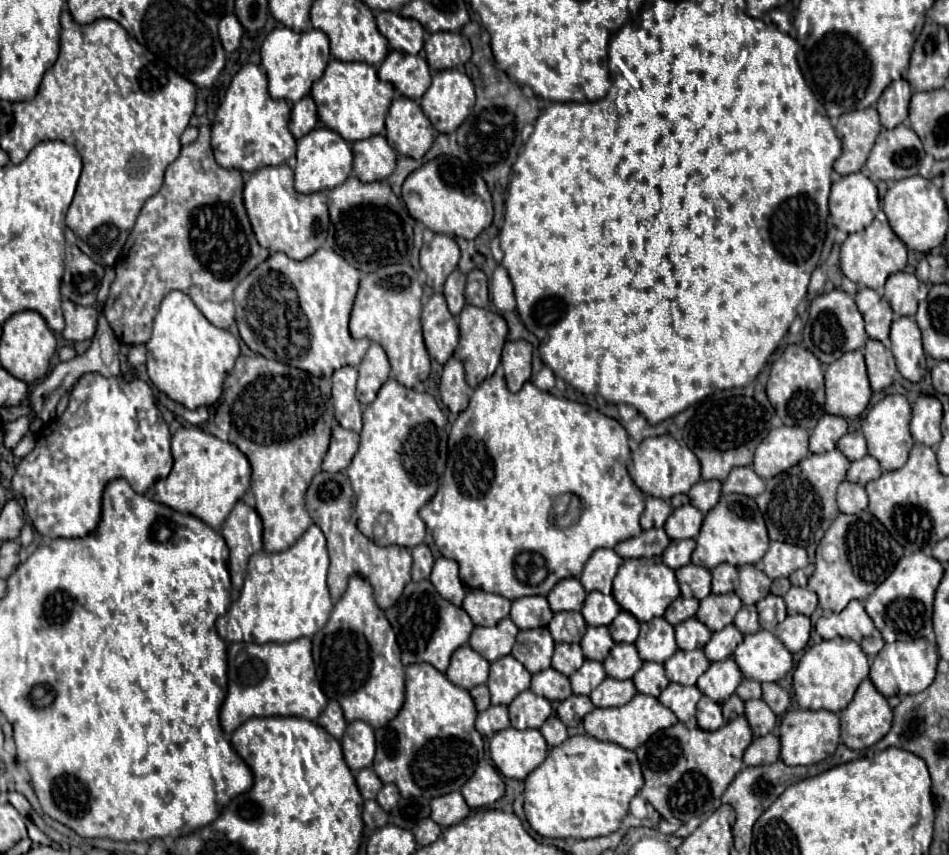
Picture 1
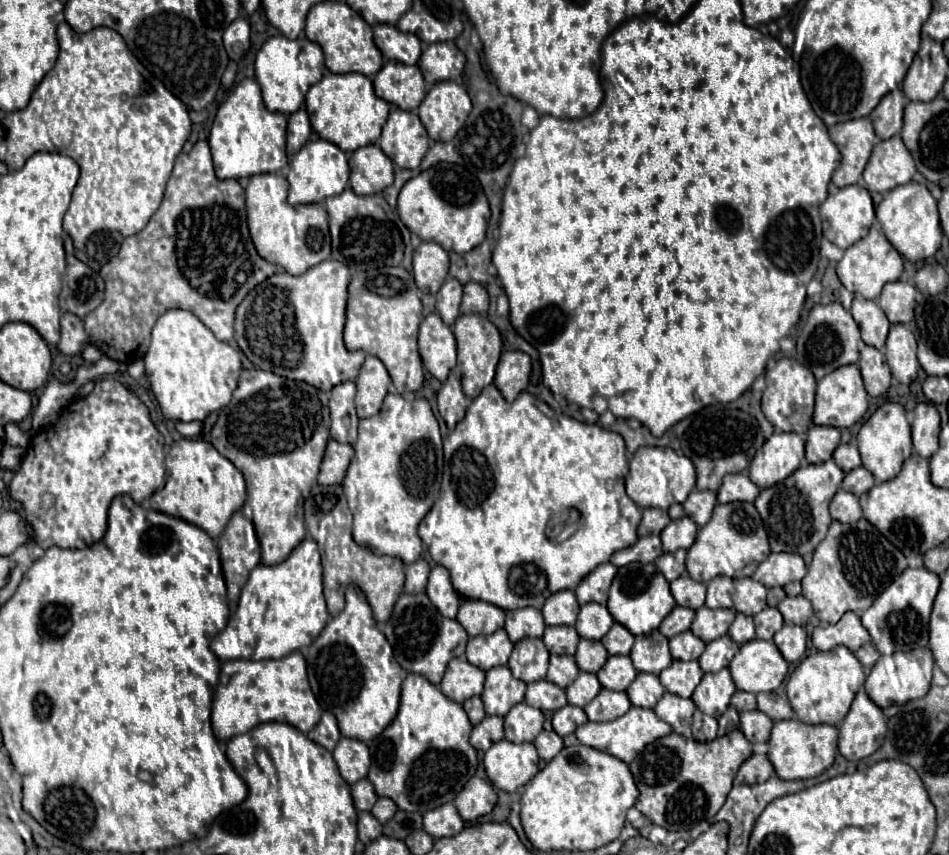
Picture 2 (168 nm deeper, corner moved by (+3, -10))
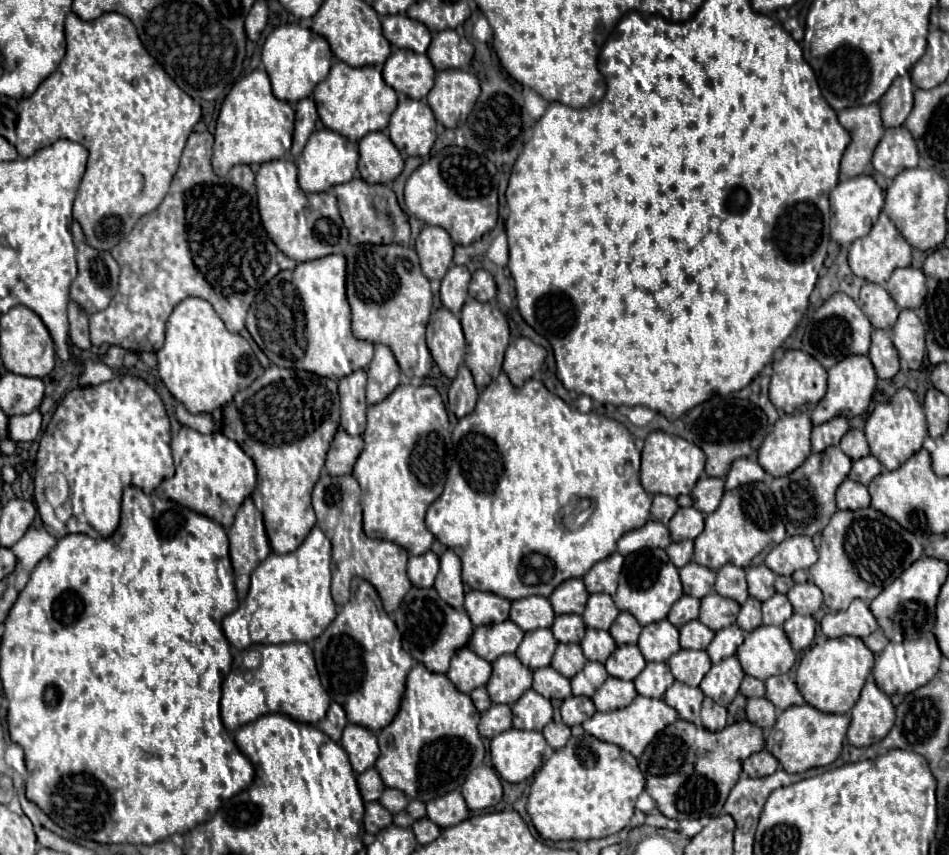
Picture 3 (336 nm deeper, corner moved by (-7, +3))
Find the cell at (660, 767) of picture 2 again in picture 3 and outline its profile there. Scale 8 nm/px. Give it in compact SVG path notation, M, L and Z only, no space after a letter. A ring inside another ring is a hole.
M677 720L653 738L639 758L639 768L645 776L647 794L667 818L715 818L721 814L731 786L739 780L743 760L763 748L763 730L747 720L725 726L719 732L709 732L687 720Z

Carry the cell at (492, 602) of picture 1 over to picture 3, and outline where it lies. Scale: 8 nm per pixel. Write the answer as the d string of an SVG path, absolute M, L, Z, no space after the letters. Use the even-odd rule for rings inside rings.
M471 590L465 594L465 612L471 618L473 626L497 624L509 618L511 602L507 598L499 598L491 592Z

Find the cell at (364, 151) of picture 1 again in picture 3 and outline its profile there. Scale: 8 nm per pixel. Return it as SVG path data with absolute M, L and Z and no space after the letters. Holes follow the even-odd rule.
M369 132L359 140L359 174L369 184L389 184L403 170L403 158L385 132Z

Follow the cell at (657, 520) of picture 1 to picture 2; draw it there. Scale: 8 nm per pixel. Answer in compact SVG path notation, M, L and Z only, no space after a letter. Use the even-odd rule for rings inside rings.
M643 509L639 535L659 535L669 523L669 515L663 509Z

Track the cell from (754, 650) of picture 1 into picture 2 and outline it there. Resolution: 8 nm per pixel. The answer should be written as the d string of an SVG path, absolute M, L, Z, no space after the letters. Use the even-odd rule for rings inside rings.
M753 639L741 645L739 653L731 659L729 671L737 689L761 693L775 691L783 683L789 665L773 641Z

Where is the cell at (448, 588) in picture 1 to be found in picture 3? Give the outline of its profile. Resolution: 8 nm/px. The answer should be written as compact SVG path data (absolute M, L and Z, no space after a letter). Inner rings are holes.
M453 550L441 554L441 568L435 578L437 594L455 610L463 610L463 580L461 580L461 562Z

